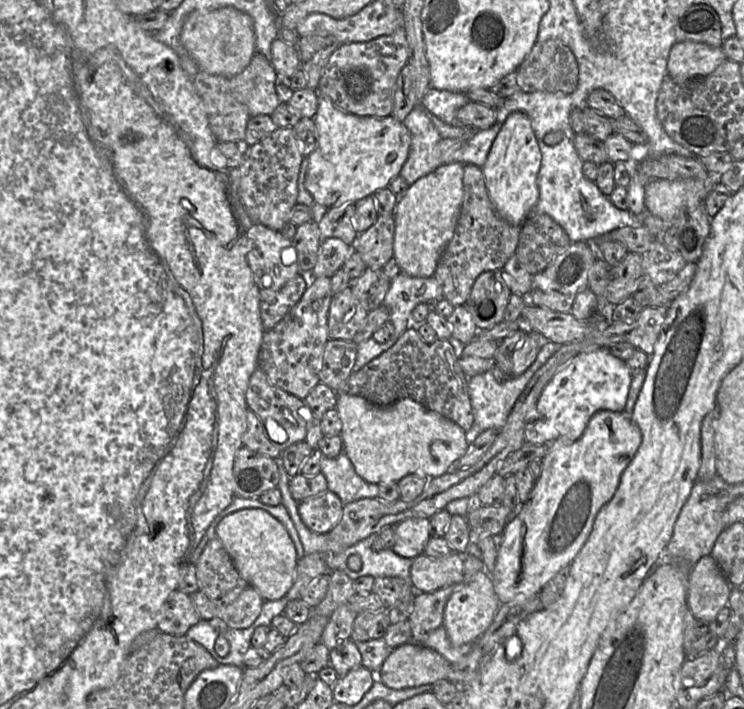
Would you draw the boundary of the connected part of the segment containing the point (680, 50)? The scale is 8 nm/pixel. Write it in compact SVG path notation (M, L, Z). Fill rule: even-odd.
M692 41L676 42L669 52L667 75L677 82L705 76L725 59L722 47Z

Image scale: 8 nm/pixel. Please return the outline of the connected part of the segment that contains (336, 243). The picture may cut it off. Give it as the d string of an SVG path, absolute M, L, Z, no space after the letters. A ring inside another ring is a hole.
M327 238L320 245L317 262L307 276L310 278L331 278L339 269L352 251L352 247L339 238Z

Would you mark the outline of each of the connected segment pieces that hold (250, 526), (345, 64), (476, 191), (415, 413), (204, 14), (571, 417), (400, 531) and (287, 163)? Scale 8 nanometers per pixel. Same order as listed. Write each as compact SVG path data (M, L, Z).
M246 508L224 517L216 527L216 536L240 576L264 601L275 601L286 596L294 582L298 557L294 543L281 522L265 510Z
M404 27L401 29L398 29L396 32L394 32L391 35L381 36L379 38L376 38L376 39L368 41L368 42L342 44L330 57L328 64L325 67L325 70L322 74L317 93L323 94L324 96L330 98L331 101L333 102L333 104L336 107L338 107L339 109L341 109L345 112L357 115L357 116L361 116L361 117L387 117L387 116L390 116L392 114L392 109L393 109L394 91L395 91L395 85L397 82L397 78L398 78L399 73L402 70L402 68L405 65L407 65L408 57L409 57L409 48L408 48L408 43L407 43Z
M464 165L460 216L454 235L444 249L434 273L444 298L454 307L464 305L477 277L486 271L503 269L509 258L516 253L520 228L503 219L496 211L481 167Z
M338 394L336 408L342 422L340 437L343 441L343 451L352 462L356 473L373 484L397 483L409 474L420 474L427 478L444 475L465 454L471 441L472 433L465 432L453 421L428 410L410 398L380 407L359 396Z
M233 7L193 11L184 21L180 39L199 71L227 78L243 72L256 54L253 20Z
M608 348L580 353L560 368L546 384L531 412L525 430L525 442L535 445L549 445L554 441L572 443L584 433L590 418L599 410L623 412L627 401L632 375L623 361L615 357Z
M408 518L394 526L395 543L392 550L404 558L415 559L423 554L431 537L428 518Z
M278 127L257 144L250 146L239 167L239 194L254 224L280 231L289 223L291 211L297 204L298 177L303 157L293 127Z

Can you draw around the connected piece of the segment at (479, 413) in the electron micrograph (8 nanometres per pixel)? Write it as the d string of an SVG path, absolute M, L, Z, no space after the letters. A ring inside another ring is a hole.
M545 340L533 364L521 375L508 377L503 383L495 380L491 370L468 379L468 392L474 417L473 432L493 428L500 430L506 423L509 413L533 375L556 353L559 345Z

